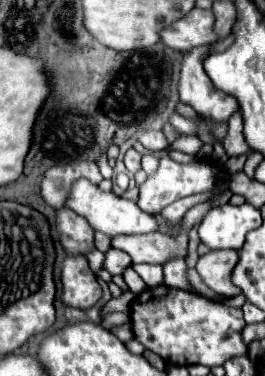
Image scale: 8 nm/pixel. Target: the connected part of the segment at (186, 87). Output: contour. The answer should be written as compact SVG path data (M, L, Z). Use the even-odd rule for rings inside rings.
M212 44L196 46L184 54L180 66L180 80L178 80L178 94L180 100L190 104L198 114L212 120L228 120L232 112L238 110L238 102L218 90L208 74L204 72L204 56L208 56Z

